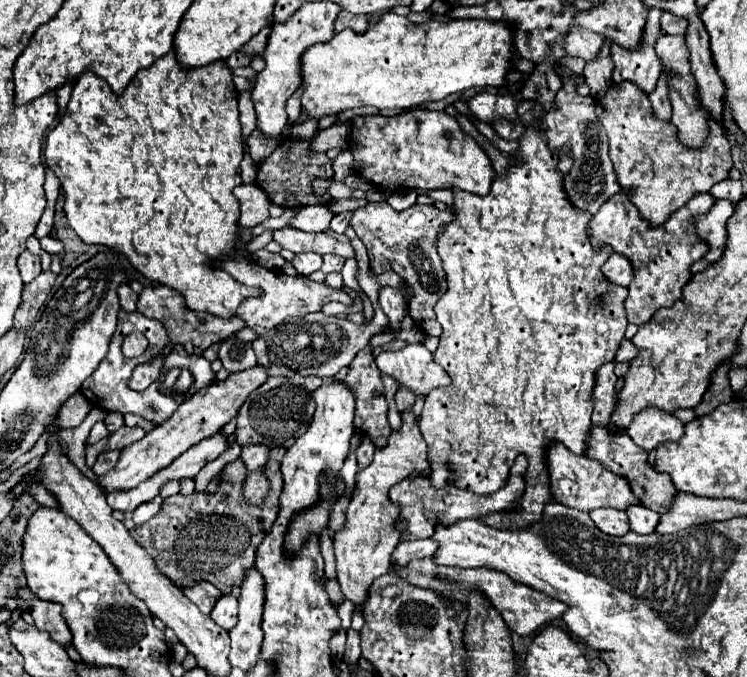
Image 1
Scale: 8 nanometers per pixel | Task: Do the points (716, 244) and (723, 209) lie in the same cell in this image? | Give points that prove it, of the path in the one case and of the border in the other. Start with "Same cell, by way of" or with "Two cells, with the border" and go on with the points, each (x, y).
Same cell, by way of (717, 235), (713, 224)

